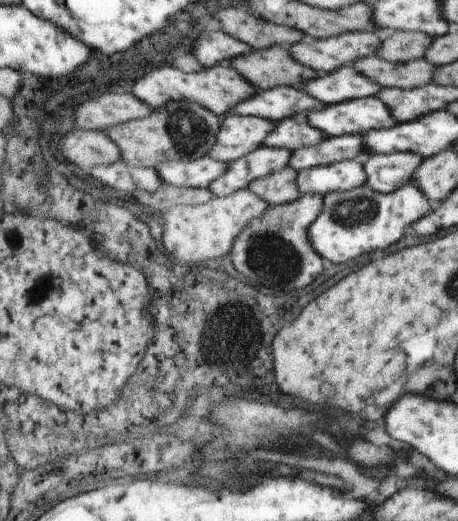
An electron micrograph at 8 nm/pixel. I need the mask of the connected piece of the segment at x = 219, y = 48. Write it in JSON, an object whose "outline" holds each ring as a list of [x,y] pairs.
{"outline":[[[206,30],[200,34],[194,44],[196,59],[204,68],[214,67],[219,63],[230,62],[235,57],[249,54],[252,49],[248,44],[225,34],[222,30]]]}

